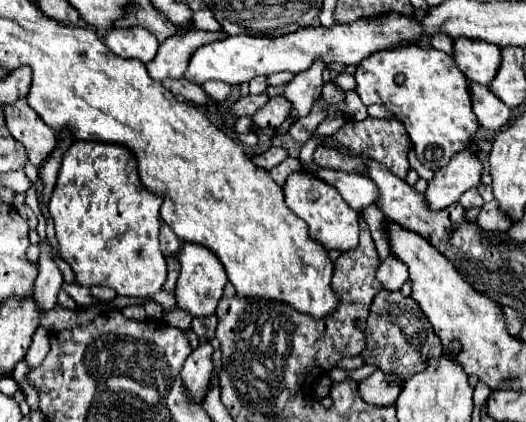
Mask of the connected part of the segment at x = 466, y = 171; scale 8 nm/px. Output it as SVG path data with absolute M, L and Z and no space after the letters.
M462 149L452 161L436 171L434 179L428 181L426 201L430 209L444 209L460 199L460 195L472 187L478 187L482 179L482 161L472 149Z

